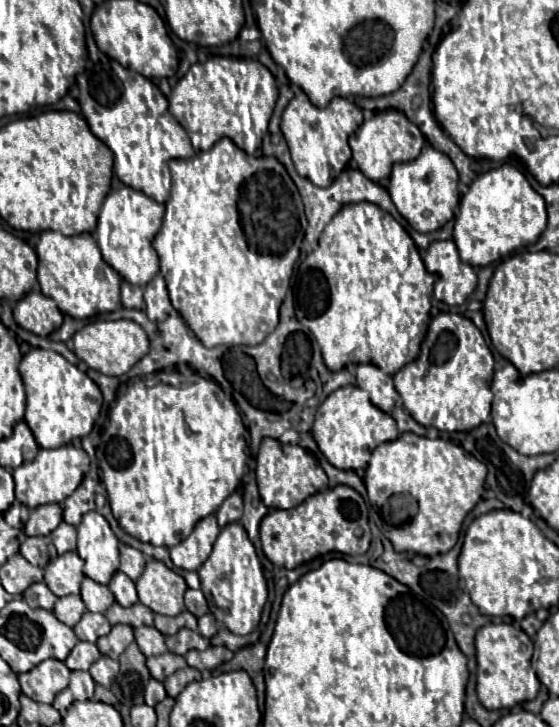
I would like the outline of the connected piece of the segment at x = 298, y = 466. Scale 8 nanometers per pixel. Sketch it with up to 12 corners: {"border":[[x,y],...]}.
{"border":[[261,441],[255,473],[269,509],[327,487],[301,445]]}

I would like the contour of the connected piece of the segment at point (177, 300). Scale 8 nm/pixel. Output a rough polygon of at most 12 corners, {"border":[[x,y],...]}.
{"border":[[247,153],[171,159],[153,247],[205,347],[259,345],[279,287],[243,293]]}

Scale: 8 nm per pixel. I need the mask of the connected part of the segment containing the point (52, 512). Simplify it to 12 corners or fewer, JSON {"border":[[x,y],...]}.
{"border":[[59,503],[39,505],[25,523],[27,535],[49,535],[63,521]]}

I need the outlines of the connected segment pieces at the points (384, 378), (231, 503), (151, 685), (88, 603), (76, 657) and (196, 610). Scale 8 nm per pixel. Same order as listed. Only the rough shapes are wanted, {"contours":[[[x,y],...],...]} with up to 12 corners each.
{"contours":[[[357,365],[357,383],[371,403],[389,413],[399,399],[391,375]],[[233,493],[219,507],[221,527],[239,521],[243,515],[243,499]],[[151,679],[145,687],[145,703],[155,707],[167,697],[163,683]],[[89,577],[81,583],[81,599],[95,613],[115,603],[109,587]],[[79,641],[65,665],[87,671],[101,657],[95,643]],[[187,589],[185,607],[195,617],[207,613],[203,591]]]}

